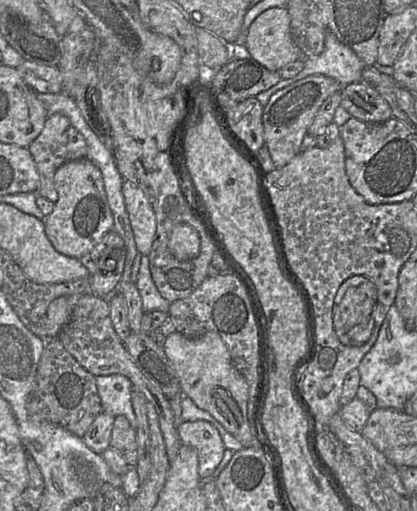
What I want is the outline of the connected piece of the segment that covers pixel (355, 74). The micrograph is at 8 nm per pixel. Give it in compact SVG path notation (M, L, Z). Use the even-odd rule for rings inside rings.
M328 33L324 41L324 49L319 55L302 56L305 57L303 69L294 77L299 81L306 72L312 70L315 74L332 77L339 82L341 86L346 86L351 83L360 82L362 79L362 70L365 65L358 58L356 53L347 45L343 44L333 33Z

